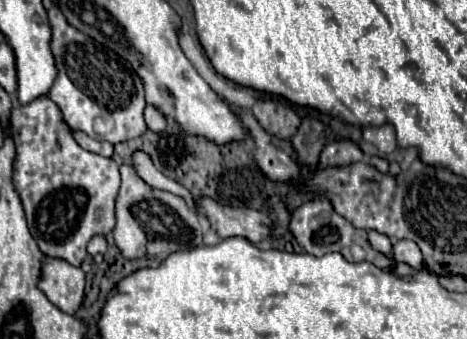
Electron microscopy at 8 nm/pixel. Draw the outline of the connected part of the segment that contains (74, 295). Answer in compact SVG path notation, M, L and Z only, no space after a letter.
M44 259L42 281L38 287L60 311L74 315L80 309L84 299L84 283L86 277L80 267L72 267L62 259Z

